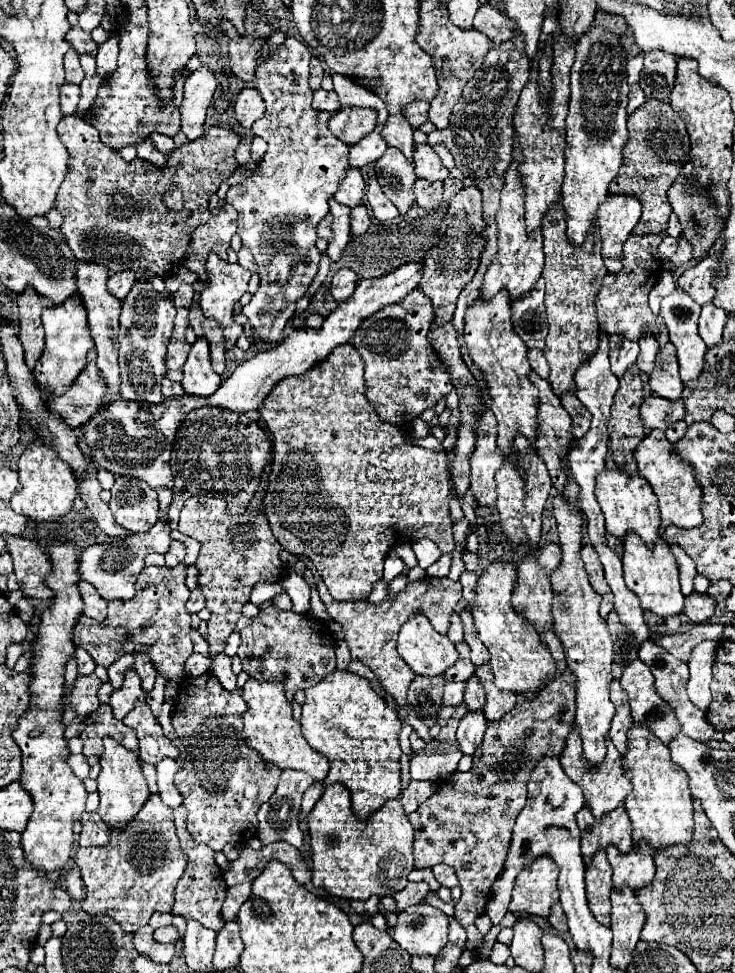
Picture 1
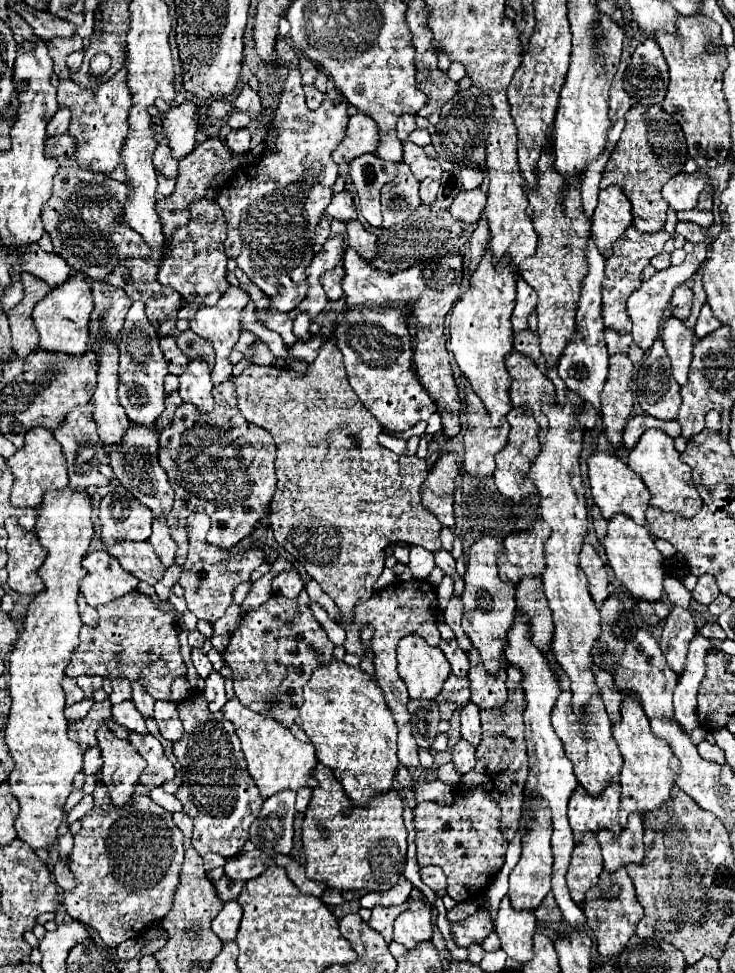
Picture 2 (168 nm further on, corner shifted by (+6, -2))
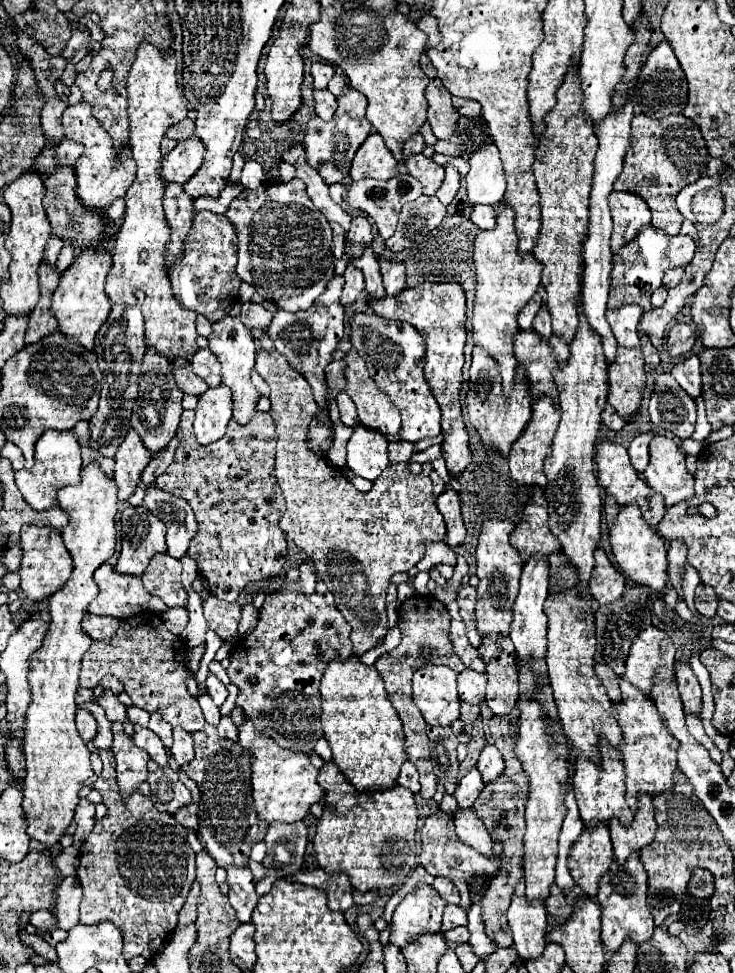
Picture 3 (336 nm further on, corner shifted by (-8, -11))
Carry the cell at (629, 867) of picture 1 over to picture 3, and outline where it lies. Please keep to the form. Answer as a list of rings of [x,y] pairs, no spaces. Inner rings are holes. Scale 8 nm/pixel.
[[[639,793],[637,813],[629,827],[621,825],[619,819],[609,819],[609,831],[613,841],[613,853],[619,863],[627,861],[631,851],[641,851],[645,845],[651,845],[655,837],[655,819],[653,819],[653,803],[649,793]]]

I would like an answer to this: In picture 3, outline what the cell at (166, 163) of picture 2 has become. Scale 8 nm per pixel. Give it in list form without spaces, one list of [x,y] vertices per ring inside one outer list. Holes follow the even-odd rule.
[[[177,183],[167,185],[163,195],[163,211],[165,211],[165,221],[171,229],[171,239],[165,249],[165,265],[167,269],[171,269],[175,261],[183,257],[185,237],[191,229],[195,211],[193,211],[191,197]]]

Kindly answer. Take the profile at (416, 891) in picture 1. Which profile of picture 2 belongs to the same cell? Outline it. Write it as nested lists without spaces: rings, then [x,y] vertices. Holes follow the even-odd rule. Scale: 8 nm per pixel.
[[[403,902],[399,906],[375,906],[369,926],[373,930],[377,930],[387,942],[391,942],[393,940],[393,922],[407,908],[409,908],[409,902]]]

